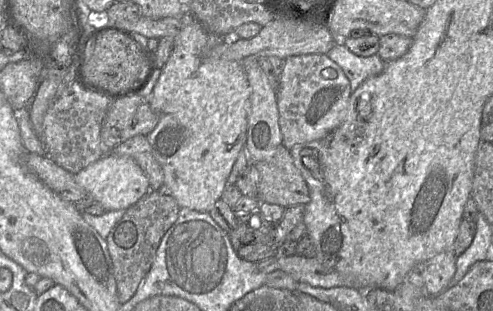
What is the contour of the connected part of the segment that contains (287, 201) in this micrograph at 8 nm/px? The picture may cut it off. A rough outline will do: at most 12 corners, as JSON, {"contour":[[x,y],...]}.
{"contour":[[279,145],[256,163],[257,197],[289,208],[310,202],[310,192]]}

